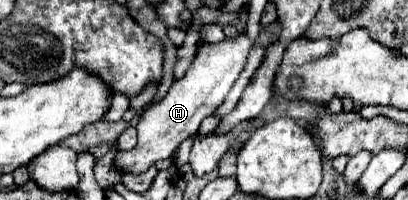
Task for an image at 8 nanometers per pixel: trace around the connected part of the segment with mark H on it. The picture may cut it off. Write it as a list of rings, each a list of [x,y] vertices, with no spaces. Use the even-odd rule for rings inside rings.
[[[272,22],[266,26],[260,24],[258,40],[250,40],[250,36],[242,32],[236,38],[224,38],[222,42],[216,44],[204,44],[198,50],[196,58],[192,60],[190,68],[186,70],[184,78],[176,80],[170,86],[168,94],[158,104],[152,104],[140,114],[140,120],[136,124],[138,144],[128,152],[120,152],[120,150],[116,152],[116,162],[114,162],[116,168],[132,174],[140,174],[146,172],[150,166],[154,166],[158,160],[170,160],[174,156],[174,150],[180,146],[180,142],[194,136],[198,132],[200,122],[208,116],[214,116],[218,108],[224,104],[236,78],[242,74],[246,60],[254,50],[254,44],[266,50],[268,46],[278,42],[280,28],[282,28],[280,22]]]

